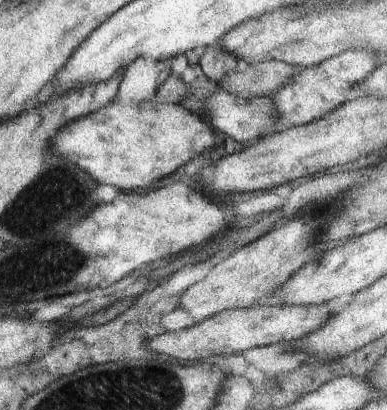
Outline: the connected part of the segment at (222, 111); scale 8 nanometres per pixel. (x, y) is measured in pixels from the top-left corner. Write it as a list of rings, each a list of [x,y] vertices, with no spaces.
[[[219,90],[213,94],[208,103],[205,104],[207,113],[206,120],[210,122],[215,131],[222,131],[228,135],[236,143],[244,146],[256,144],[260,139],[264,138],[267,134],[272,134],[270,128],[277,120],[275,113],[277,110],[274,108],[275,104],[270,97],[260,97],[258,99],[245,99],[224,90]]]

